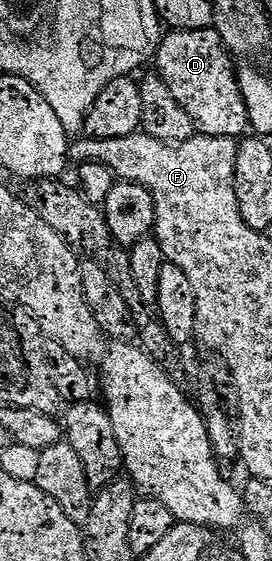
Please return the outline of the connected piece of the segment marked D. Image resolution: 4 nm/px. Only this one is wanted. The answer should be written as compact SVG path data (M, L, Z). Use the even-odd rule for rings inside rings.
M213 27L167 32L156 50L157 61L157 72L168 83L168 91L172 91L176 103L192 115L199 134L238 139L247 132L246 128L251 128L240 73L234 70L235 58Z

